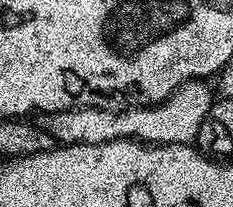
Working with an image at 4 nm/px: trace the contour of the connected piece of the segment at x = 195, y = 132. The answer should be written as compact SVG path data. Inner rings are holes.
M204 80L188 81L177 88L166 101L160 105L146 105L144 107L121 107L114 111L112 108L90 109L64 109L54 113L40 114L39 124L43 131L47 131L53 137L54 142L62 145L94 145L95 143L107 143L108 141L123 141L132 139L143 141L151 145L187 145L196 142L199 135L199 127L205 125L209 117L209 108L215 100L214 90L208 89Z

